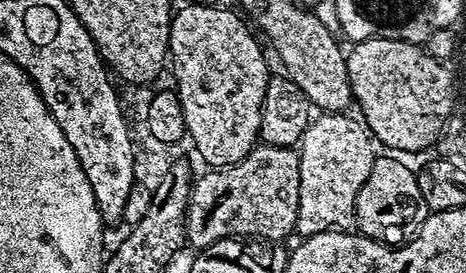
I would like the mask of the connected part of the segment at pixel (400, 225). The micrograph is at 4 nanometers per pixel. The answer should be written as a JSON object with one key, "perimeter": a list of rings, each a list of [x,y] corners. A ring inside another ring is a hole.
{"perimeter":[[[393,154],[378,155],[371,166],[371,174],[359,190],[355,228],[358,233],[380,244],[400,246],[408,244],[425,221],[427,209],[421,199],[417,172]]]}

